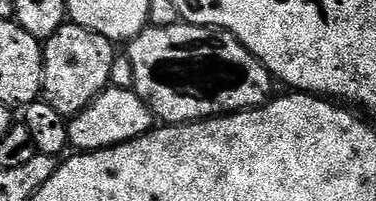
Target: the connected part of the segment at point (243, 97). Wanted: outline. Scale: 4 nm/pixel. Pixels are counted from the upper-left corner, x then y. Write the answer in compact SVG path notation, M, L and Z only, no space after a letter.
M178 23L171 27L146 27L128 46L127 55L135 67L133 89L144 99L145 106L152 111L154 118L165 125L188 125L190 121L205 121L209 117L223 117L242 109L259 109L275 93L275 90L273 90L273 85L275 86L273 74L267 71L267 67L260 59L255 55L251 55L251 51L247 51L247 47L243 47L243 43L239 43L239 39L235 39L235 35L225 32L224 29L215 29L204 25L190 25L188 23Z

